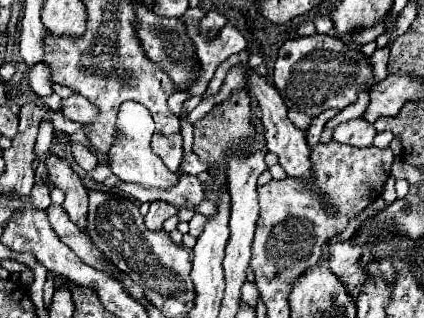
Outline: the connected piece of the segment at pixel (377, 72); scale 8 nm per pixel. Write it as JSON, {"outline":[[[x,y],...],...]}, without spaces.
{"outline":[[[393,42],[389,43],[385,48],[376,50],[370,57],[370,63],[373,66],[374,84],[384,80],[387,75],[387,62],[389,60],[389,50]]]}

